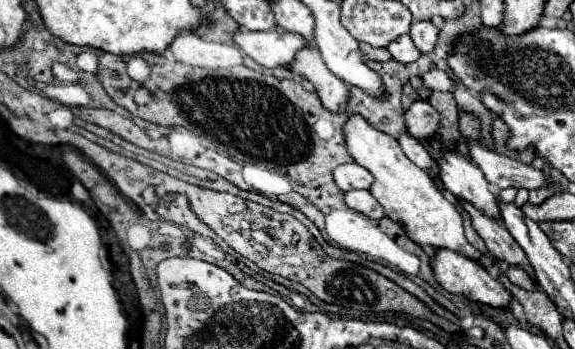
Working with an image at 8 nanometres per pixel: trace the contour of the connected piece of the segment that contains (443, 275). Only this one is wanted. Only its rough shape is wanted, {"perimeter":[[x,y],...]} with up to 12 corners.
{"perimeter":[[455,251],[431,259],[441,287],[467,301],[507,309],[511,293]]}

